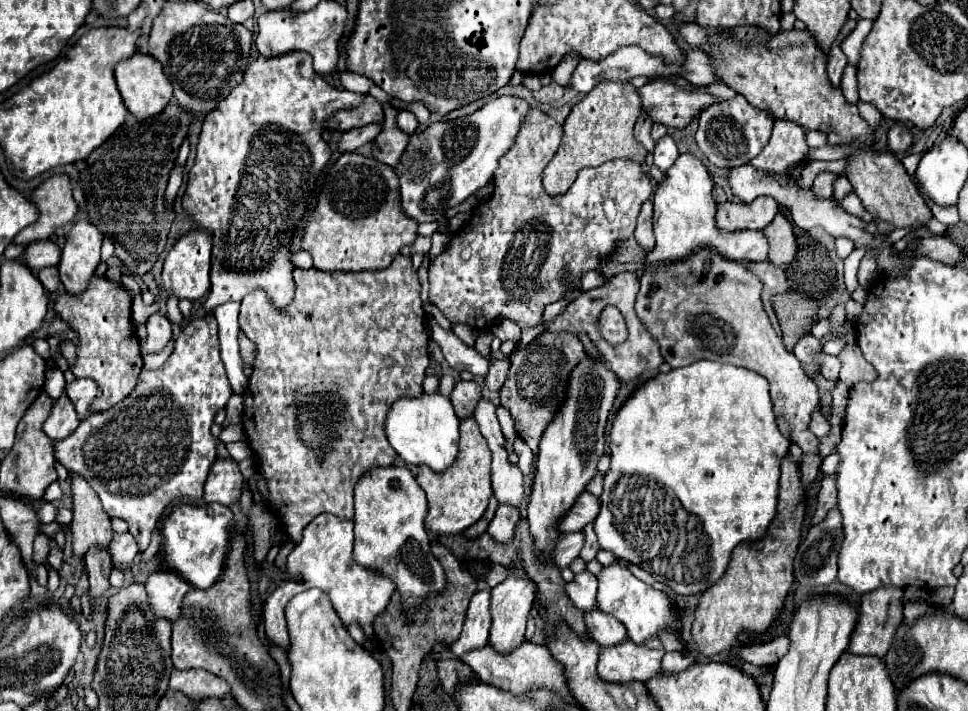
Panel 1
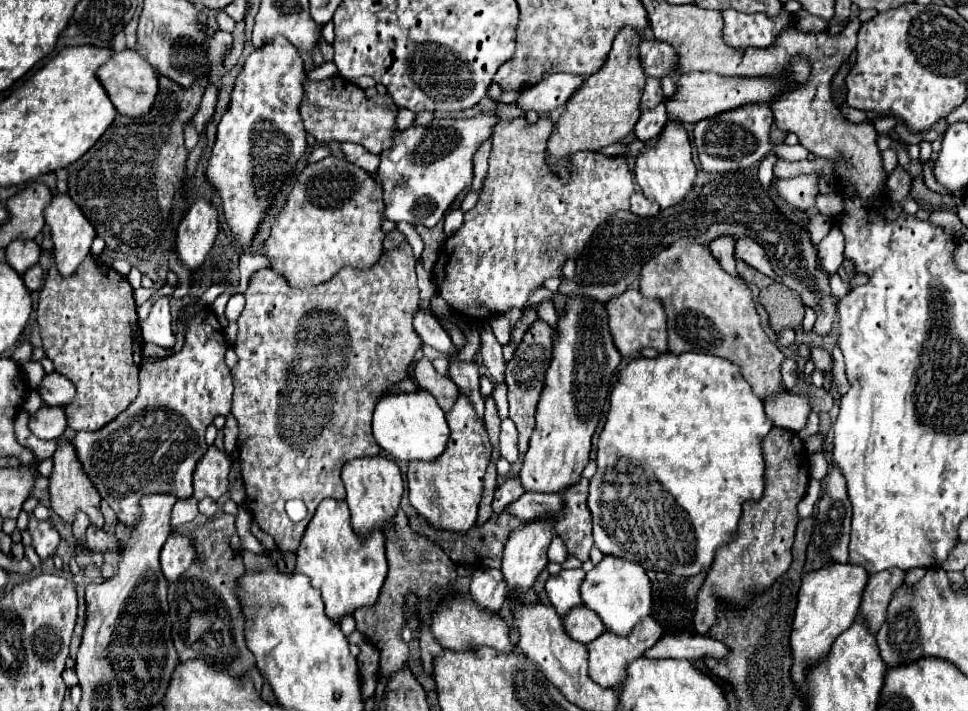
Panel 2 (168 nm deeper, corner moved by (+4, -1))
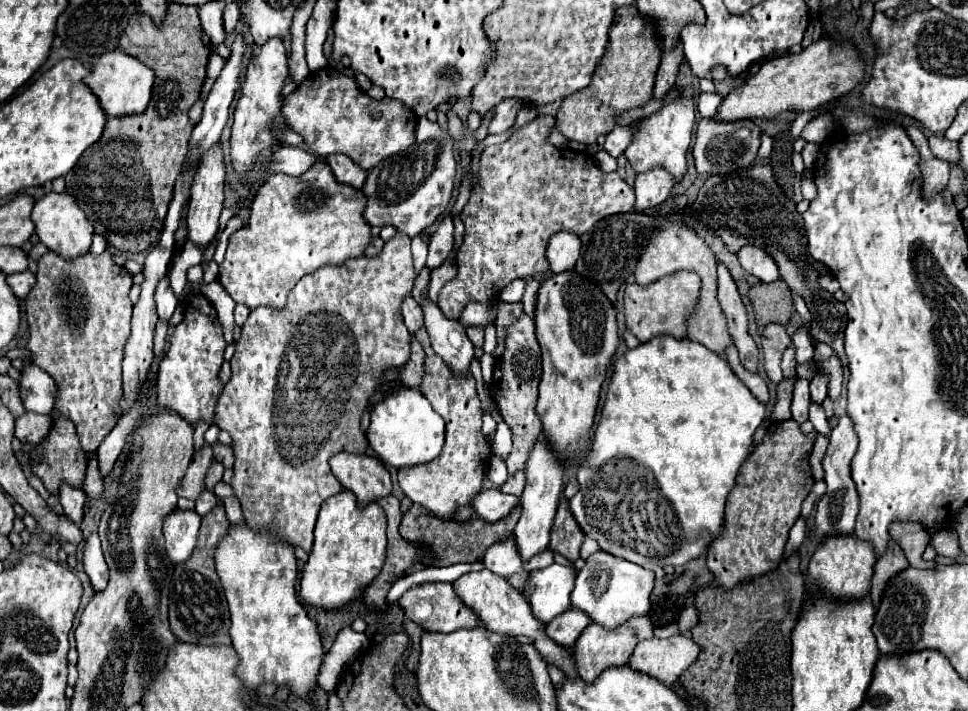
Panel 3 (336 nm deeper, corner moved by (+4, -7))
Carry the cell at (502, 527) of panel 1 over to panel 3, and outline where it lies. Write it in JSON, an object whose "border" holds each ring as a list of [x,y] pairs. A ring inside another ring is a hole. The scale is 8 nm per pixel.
{"border":[[[518,471],[516,475],[512,475],[512,477],[508,477],[508,481],[500,487],[500,491],[502,493],[510,493],[510,495],[522,495],[522,491],[524,491],[524,485],[526,485],[526,473],[524,471]]]}

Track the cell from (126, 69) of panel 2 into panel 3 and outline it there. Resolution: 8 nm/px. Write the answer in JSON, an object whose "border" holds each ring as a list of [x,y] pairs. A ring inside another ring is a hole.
{"border":[[[116,49],[116,51],[110,51],[98,59],[98,63],[92,67],[92,71],[84,83],[100,99],[100,105],[108,117],[140,115],[142,111],[146,111],[146,105],[150,103],[150,93],[152,93],[152,85],[154,85],[154,71],[150,71],[138,59]]]}

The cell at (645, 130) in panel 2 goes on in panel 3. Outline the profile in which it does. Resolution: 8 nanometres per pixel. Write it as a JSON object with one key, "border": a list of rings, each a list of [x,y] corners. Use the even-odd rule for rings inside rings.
{"border":[[[628,123],[628,125],[616,127],[610,135],[606,135],[604,149],[606,149],[612,157],[620,157],[620,155],[626,151],[626,147],[632,143],[634,133],[636,133],[636,127],[638,127],[638,123]]]}

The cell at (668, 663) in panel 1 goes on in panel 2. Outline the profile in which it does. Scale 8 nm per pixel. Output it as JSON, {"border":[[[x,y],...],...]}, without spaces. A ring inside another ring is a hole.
{"border":[[[666,633],[656,645],[644,651],[644,657],[650,659],[702,659],[702,657],[726,657],[726,645],[712,637],[696,635],[696,633]]]}

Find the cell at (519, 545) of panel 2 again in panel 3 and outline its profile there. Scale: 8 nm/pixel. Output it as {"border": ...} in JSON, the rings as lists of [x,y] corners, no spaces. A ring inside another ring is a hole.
{"border":[[[542,435],[538,437],[524,471],[526,471],[526,489],[520,497],[522,499],[522,515],[514,529],[514,543],[516,543],[516,551],[518,551],[520,559],[530,561],[534,555],[548,549],[550,531],[552,531],[558,499],[562,493],[562,485],[564,485],[562,483],[562,465],[554,457],[554,453],[550,453],[550,447],[542,441]]]}

